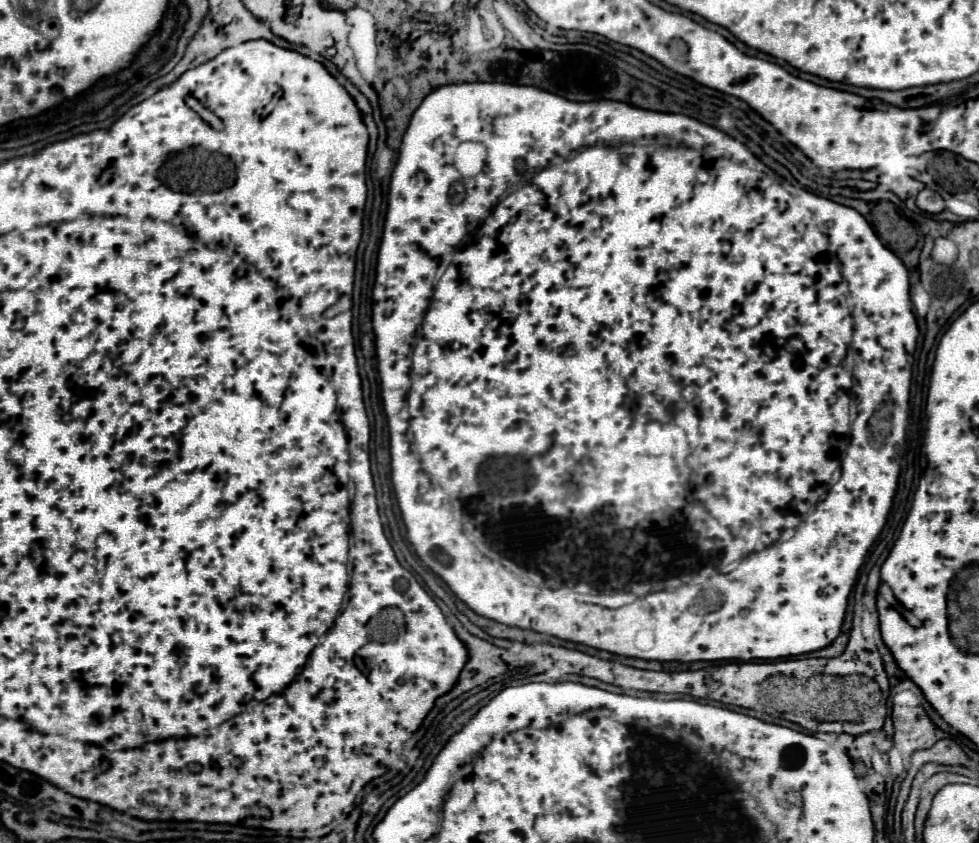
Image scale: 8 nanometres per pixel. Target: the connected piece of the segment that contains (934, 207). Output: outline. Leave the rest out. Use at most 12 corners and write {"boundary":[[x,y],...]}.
{"boundary":[[924,188],[916,206],[928,214],[944,210],[944,198]]}

